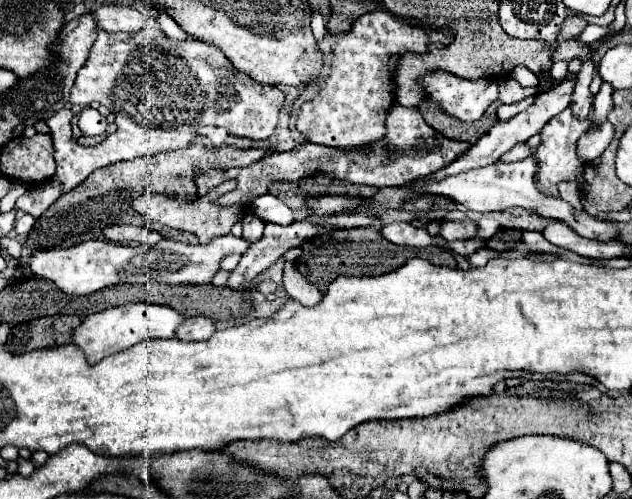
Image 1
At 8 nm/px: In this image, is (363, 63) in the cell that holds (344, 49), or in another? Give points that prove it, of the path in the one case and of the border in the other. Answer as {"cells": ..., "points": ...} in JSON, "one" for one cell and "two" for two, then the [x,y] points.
{"cells":"one","points":[[362,51]]}

